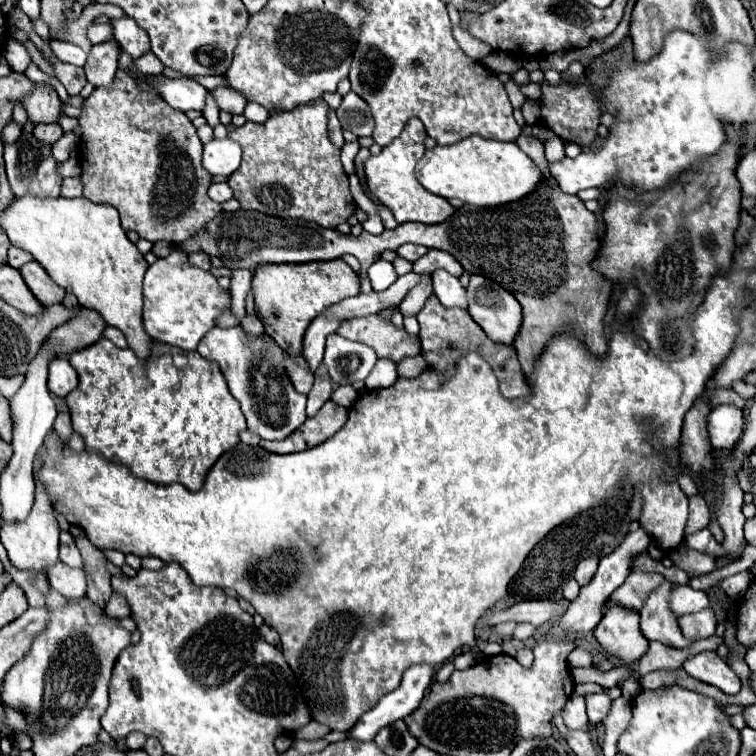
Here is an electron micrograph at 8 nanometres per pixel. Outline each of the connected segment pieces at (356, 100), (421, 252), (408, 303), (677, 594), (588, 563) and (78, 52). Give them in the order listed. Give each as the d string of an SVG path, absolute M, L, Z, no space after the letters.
M349 92L349 94L343 96L341 106L337 108L337 118L339 118L341 126L345 130L353 132L357 138L373 134L375 122L373 122L373 116L371 116L371 108L355 92Z
M403 244L403 246L399 246L399 250L397 250L397 254L403 256L405 260L409 260L409 262L415 262L417 258L425 256L427 252L429 252L429 248L417 246L417 244Z
M423 274L421 278L423 278L423 284L415 286L411 292L407 292L407 296L403 298L403 302L397 306L403 316L415 316L423 308L425 300L429 298L429 294L433 292L431 290L431 276Z
M677 586L671 592L669 602L671 602L671 610L675 612L675 616L693 614L709 606L709 594L703 590L693 590L691 586Z
M591 556L591 558L583 560L583 562L579 562L579 566L577 566L575 574L573 574L573 578L579 582L579 586L585 586L585 584L591 582L591 578L597 572L597 564L599 564L597 556Z
M55 40L55 54L57 54L57 58L61 58L63 62L79 64L79 66L83 66L85 60L87 60L87 54L85 54L79 46L75 46L75 44L71 44L71 42L59 42L59 40Z

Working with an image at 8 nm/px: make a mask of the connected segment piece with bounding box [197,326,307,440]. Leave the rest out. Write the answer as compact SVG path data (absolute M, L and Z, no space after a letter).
M215 326L201 338L197 352L219 364L229 392L241 404L247 428L263 440L283 440L305 422L307 396L295 392L291 380L287 380L287 372L283 372L283 350L275 344L275 340L269 340L267 334L253 338L247 336L241 326Z

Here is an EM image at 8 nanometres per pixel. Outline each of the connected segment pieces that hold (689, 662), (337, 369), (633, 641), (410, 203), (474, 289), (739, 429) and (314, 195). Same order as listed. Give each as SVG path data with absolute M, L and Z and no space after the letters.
M699 652L695 656L689 656L683 662L683 670L705 684L717 686L725 694L737 694L741 688L737 674L727 662L717 656L717 652Z
M329 334L325 342L323 364L335 384L353 384L353 380L365 380L375 366L377 356L373 348L351 342L339 334Z
M611 606L607 610L595 626L593 636L611 656L629 666L633 666L649 648L649 642L639 628L639 614L619 606Z
M413 117L408 121L401 134L389 146L385 146L377 156L371 156L365 162L367 186L369 186L371 194L383 206L387 206L393 212L393 216L395 216L395 220L399 224L403 224L403 222L439 224L439 222L447 220L455 212L455 208L445 198L439 198L439 196L427 192L419 184L419 180L415 176L415 164L423 156L423 150L425 150L423 140L426 137L427 134L423 123L418 118Z
M471 276L467 296L469 314L485 330L485 334L493 342L513 344L523 320L519 302L499 284L483 276Z
M719 404L709 414L709 438L715 450L731 450L743 434L743 412L733 404Z
M323 98L295 106L289 112L269 118L263 124L245 122L241 128L229 130L227 136L243 150L241 166L229 176L227 184L243 210L257 210L277 218L303 218L313 220L323 228L335 228L355 212L355 202L349 192L349 178L339 160L339 148L327 136L327 102Z

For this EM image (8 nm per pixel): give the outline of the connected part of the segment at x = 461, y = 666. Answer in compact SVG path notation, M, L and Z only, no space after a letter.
M470 649L467 653L458 655L453 660L453 664L457 670L465 670L471 667L471 665L473 666L475 663L474 652L472 649Z

